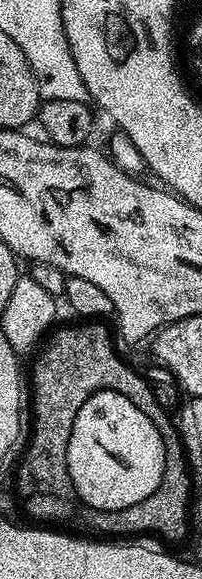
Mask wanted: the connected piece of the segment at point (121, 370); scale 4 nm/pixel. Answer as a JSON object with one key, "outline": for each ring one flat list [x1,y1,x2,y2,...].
{"outline":[[81,321,78,324,78,327,58,326,36,352,37,360,33,363,33,436,25,447,25,456,19,460,25,479,37,479,37,467,57,467,57,455,67,455,73,422,83,401,100,391,123,393,123,397,135,401,139,409,151,417,151,425,159,429,165,451,186,451,174,420,173,423,169,420,148,381,117,356,113,339,104,327,106,324,101,321]]}

